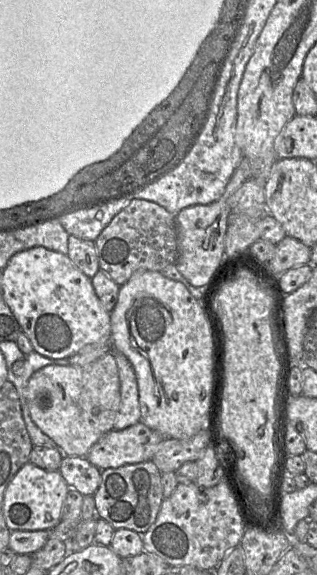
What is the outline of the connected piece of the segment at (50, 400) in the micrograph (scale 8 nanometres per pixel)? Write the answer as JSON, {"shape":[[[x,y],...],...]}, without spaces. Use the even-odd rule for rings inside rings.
{"shape":[[[109,352],[97,359],[96,361],[85,366],[59,366],[48,365],[37,372],[35,372],[28,381],[26,390],[26,400],[31,419],[36,426],[49,438],[51,438],[58,446],[59,450],[66,456],[86,457],[90,448],[99,441],[99,439],[106,433],[114,430],[114,422],[120,406],[120,380],[116,359],[113,352]]]}

